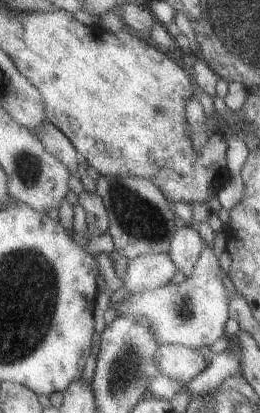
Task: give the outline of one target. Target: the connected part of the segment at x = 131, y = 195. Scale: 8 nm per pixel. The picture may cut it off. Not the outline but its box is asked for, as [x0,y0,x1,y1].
[96,176,177,262]

